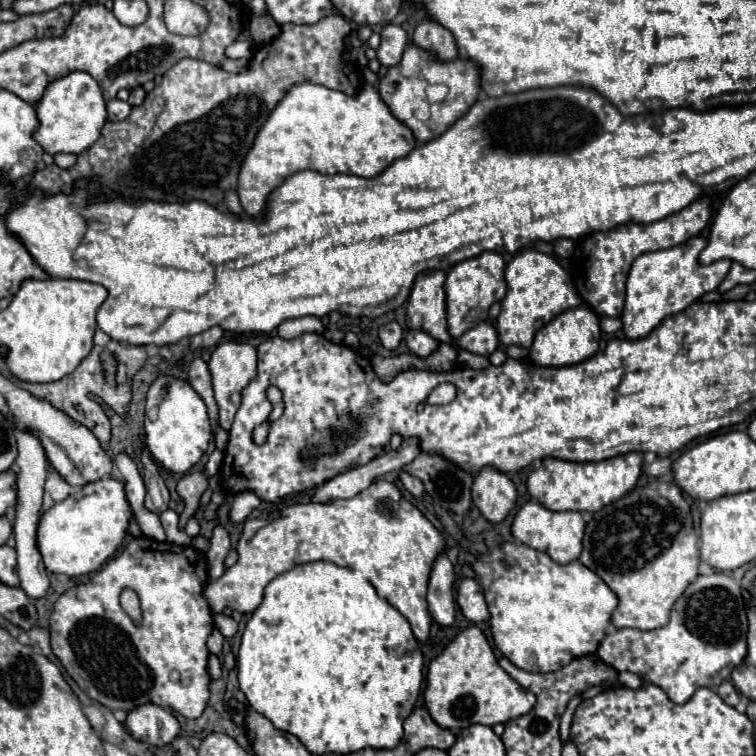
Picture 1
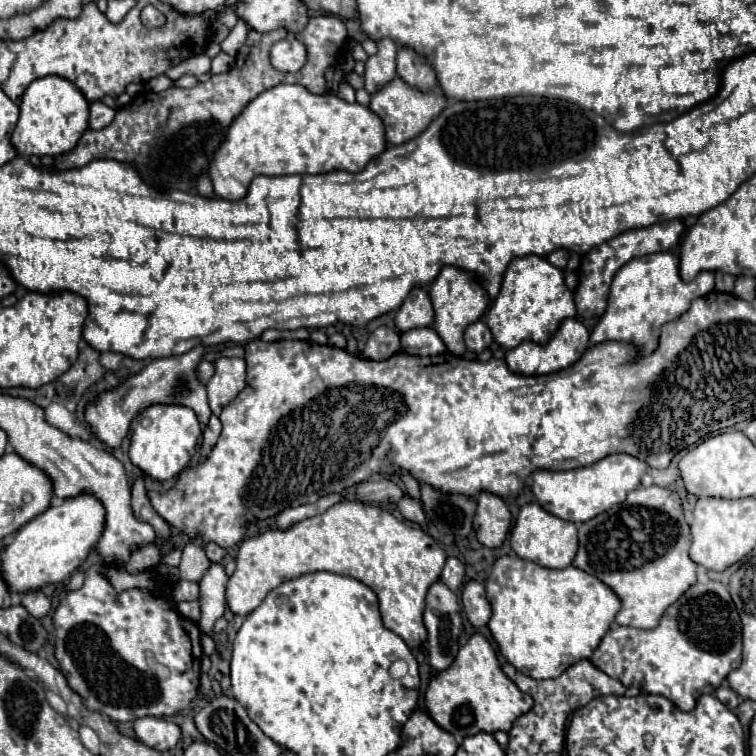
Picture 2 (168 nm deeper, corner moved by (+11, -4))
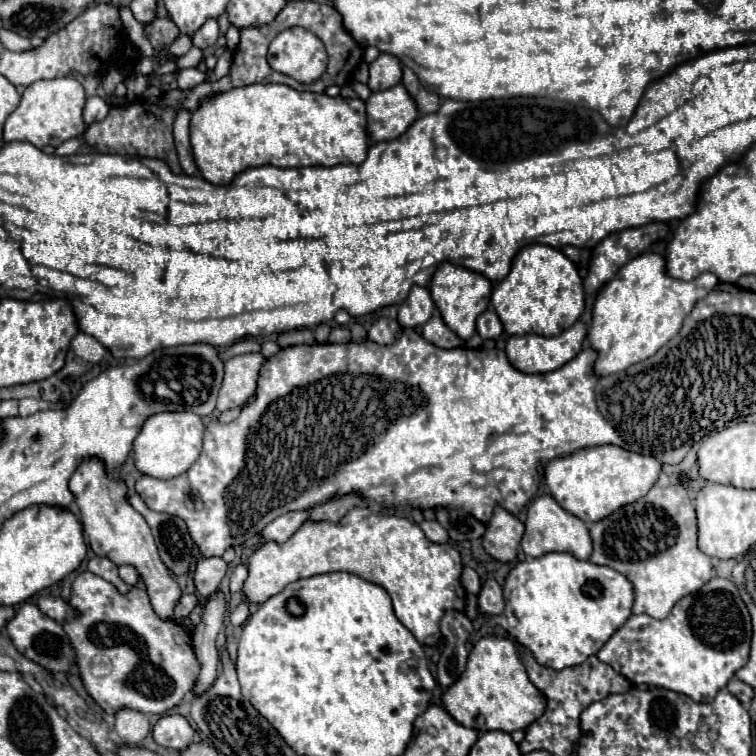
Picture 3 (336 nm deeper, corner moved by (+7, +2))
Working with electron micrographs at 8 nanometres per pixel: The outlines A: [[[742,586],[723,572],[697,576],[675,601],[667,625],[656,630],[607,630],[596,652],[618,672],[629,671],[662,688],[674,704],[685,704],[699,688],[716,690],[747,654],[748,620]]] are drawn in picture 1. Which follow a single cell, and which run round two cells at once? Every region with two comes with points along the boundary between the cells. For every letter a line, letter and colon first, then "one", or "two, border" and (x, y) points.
A: one

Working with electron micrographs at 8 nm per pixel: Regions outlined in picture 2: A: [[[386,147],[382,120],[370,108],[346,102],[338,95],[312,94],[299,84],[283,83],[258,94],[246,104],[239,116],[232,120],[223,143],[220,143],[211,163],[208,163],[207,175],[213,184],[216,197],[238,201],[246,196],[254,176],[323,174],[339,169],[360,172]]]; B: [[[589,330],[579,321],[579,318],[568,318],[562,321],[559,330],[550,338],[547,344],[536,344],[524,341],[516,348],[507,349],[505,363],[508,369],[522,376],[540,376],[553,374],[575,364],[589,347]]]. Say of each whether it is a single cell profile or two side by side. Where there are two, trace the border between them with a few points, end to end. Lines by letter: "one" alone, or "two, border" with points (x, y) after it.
A: one
B: one

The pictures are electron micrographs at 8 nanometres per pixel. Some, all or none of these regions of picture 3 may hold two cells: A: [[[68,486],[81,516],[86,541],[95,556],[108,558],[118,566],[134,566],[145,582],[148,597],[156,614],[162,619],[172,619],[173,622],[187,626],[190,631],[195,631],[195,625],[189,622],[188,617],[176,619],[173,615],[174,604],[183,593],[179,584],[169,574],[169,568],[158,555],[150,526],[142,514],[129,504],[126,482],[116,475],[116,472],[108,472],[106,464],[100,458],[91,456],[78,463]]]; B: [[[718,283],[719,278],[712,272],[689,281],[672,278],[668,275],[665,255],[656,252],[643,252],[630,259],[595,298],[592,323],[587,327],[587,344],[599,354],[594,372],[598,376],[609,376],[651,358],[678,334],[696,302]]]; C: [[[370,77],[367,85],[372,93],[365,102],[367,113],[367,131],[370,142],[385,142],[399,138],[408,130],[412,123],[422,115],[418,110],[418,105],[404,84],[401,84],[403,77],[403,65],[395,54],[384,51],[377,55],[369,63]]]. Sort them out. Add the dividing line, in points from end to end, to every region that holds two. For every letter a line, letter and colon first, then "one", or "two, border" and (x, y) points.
A: one
B: one
C: two, border (400, 83), (386, 88), (372, 92)

